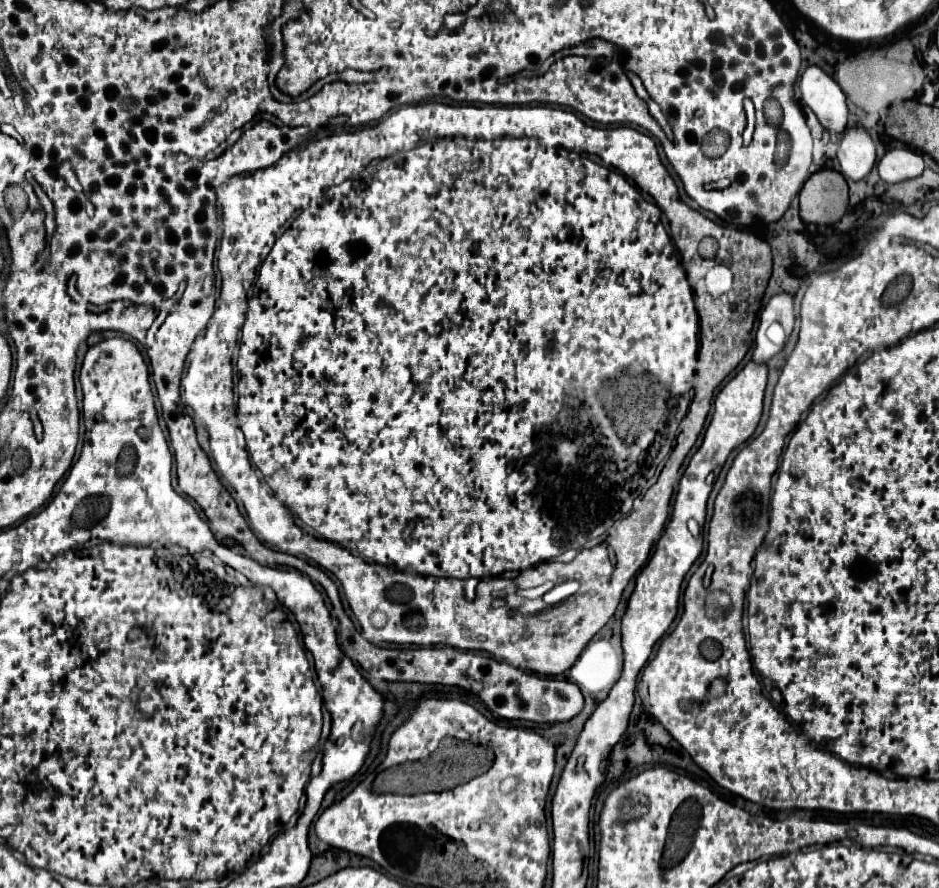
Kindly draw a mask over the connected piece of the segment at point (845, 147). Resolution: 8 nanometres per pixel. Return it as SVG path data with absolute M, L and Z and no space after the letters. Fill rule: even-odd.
M861 126L853 128L843 134L837 158L841 164L841 174L847 180L859 182L867 178L875 166L875 144Z

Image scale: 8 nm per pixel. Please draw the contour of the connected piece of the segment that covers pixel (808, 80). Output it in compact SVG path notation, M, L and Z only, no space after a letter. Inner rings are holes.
M809 66L801 76L801 96L803 102L815 112L821 126L831 134L831 138L843 134L847 128L849 112L845 94L831 76L827 76L817 66Z

